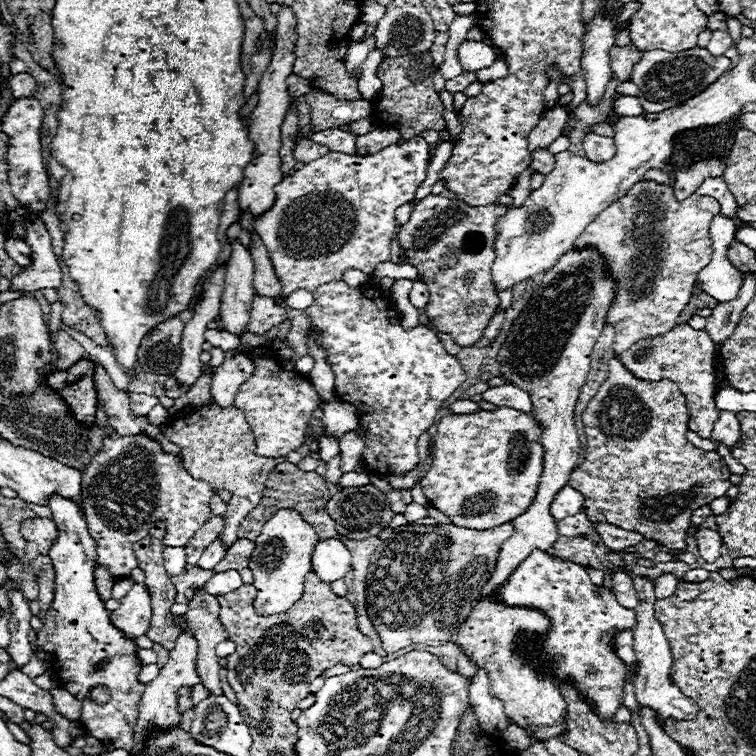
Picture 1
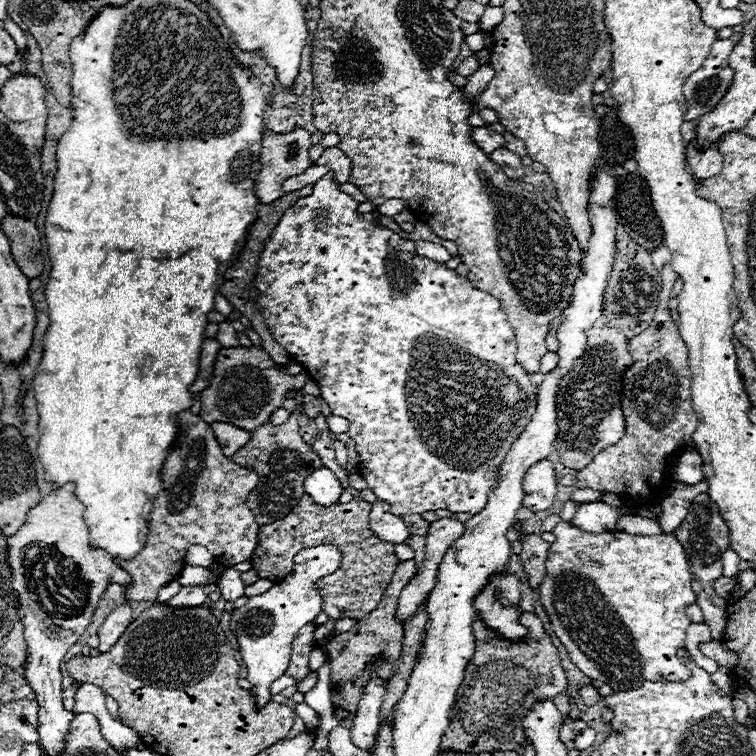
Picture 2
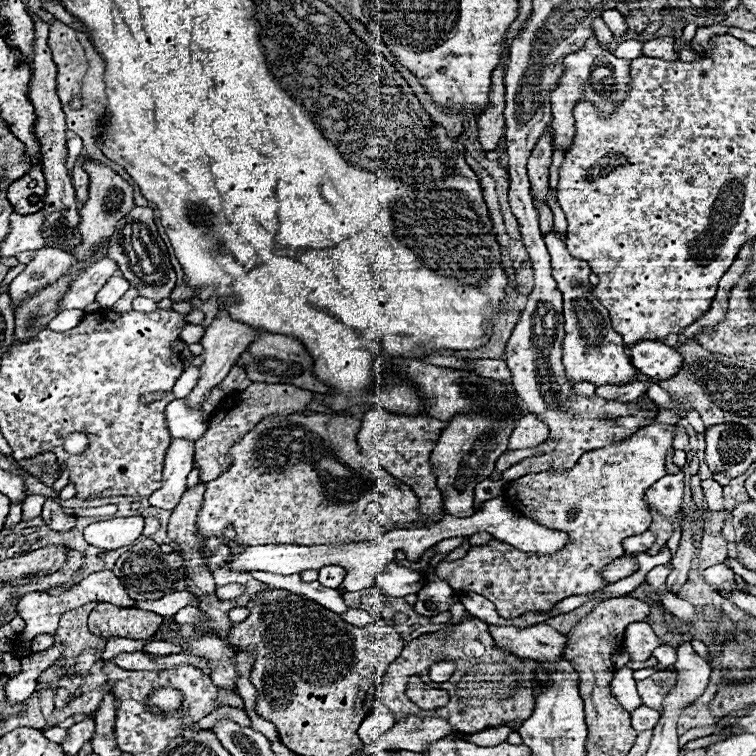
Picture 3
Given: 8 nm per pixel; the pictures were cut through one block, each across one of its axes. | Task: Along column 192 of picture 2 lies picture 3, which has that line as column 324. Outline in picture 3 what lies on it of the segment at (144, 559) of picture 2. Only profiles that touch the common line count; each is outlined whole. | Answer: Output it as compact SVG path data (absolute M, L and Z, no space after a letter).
M290 414L270 416L262 420L252 432L232 448L232 466L216 480L206 482L204 506L198 514L200 536L222 536L228 522L234 524L238 542L246 546L256 544L348 544L356 540L376 540L392 528L432 526L432 520L418 522L416 494L390 476L382 466L374 466L368 456L360 454L356 434L360 420L354 416L332 414Z

